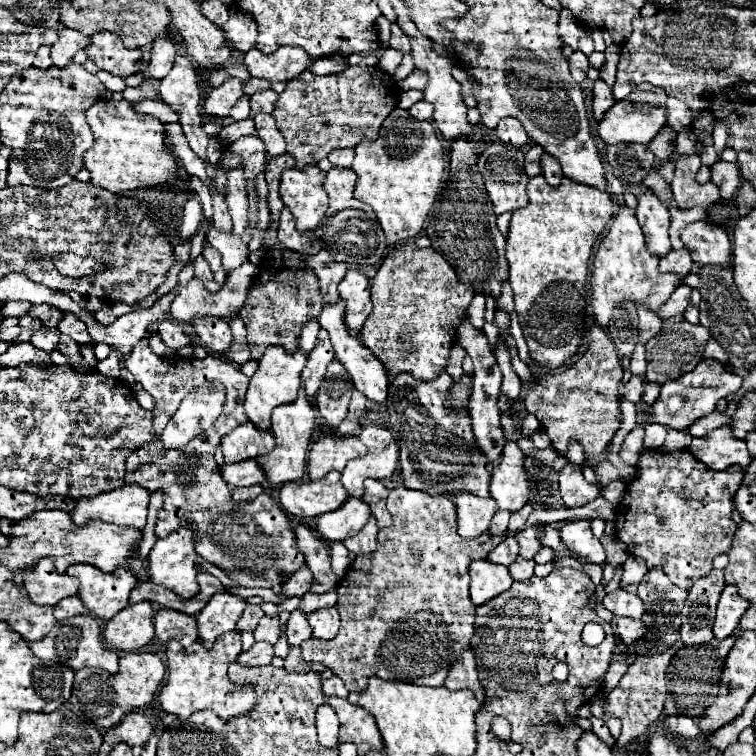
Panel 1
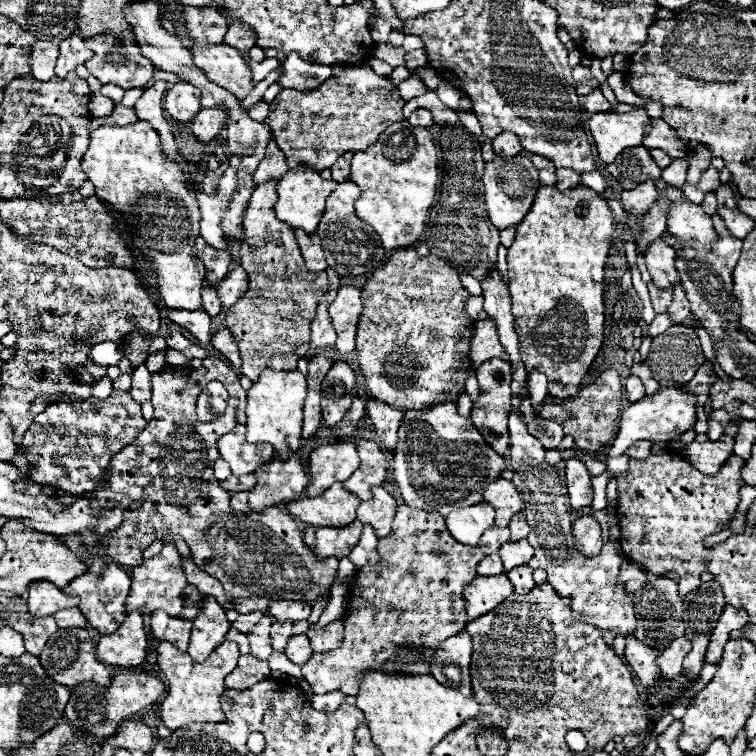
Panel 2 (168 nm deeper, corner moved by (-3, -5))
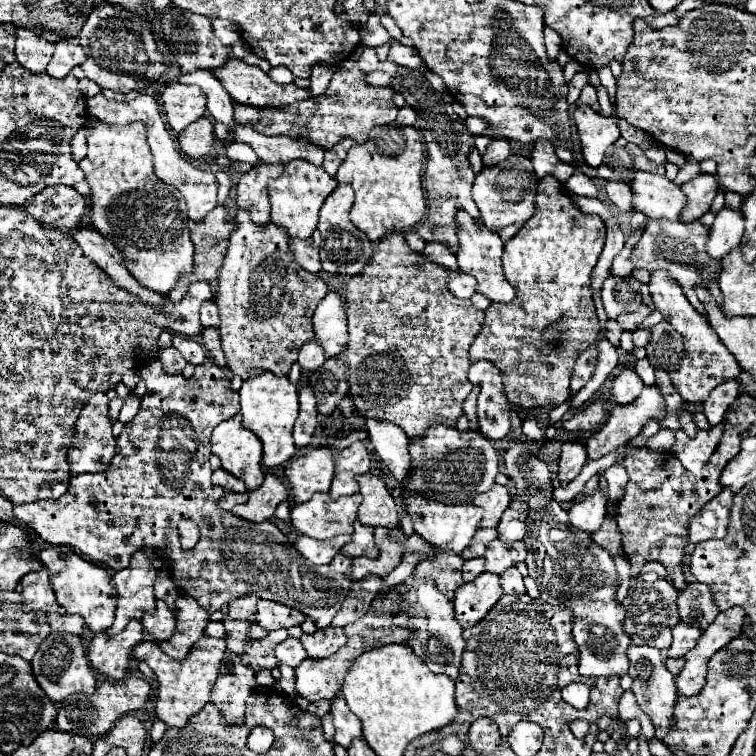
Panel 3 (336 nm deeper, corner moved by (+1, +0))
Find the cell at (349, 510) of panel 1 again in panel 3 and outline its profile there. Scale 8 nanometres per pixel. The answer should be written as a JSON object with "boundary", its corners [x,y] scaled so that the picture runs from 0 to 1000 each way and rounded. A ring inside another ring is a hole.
{"boundary":[[[397,706],[389,717],[392,728],[407,738],[410,743],[415,746],[437,746],[439,738],[450,730],[450,725],[455,720],[460,720],[466,714],[466,709],[444,709],[444,712],[437,712],[437,714],[418,714],[418,712],[407,712],[402,706]]]}

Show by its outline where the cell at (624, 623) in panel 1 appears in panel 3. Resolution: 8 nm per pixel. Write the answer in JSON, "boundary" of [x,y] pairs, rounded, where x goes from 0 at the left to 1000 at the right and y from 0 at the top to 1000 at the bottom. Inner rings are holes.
{"boundary":[[[836,852],[831,857],[831,870],[833,870],[833,886],[831,886],[831,892],[839,897],[836,915],[841,921],[841,929],[847,931],[847,937],[860,947],[862,958],[868,960],[868,976],[876,979],[878,971],[889,960],[889,937],[892,937],[892,929],[894,929],[894,921],[897,921],[892,894],[884,889],[884,884],[878,878],[878,868],[868,857]]]}

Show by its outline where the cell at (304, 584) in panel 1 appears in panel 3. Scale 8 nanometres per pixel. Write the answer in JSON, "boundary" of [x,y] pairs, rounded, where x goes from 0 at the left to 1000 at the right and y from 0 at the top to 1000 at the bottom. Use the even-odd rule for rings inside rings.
{"boundary":[[[344,794],[341,796],[341,810],[339,810],[336,820],[344,828],[349,828],[352,833],[368,833],[368,831],[376,831],[376,828],[399,825],[405,817],[394,807],[386,807],[381,802],[370,802],[368,796]]]}

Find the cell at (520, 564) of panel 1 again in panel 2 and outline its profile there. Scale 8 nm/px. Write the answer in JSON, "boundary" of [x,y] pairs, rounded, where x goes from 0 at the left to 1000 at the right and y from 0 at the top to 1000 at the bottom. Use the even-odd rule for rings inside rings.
{"boundary":[[[698,747],[693,750],[680,750],[677,755],[672,755],[672,766],[680,774],[680,784],[698,784],[706,776],[706,766],[704,766],[704,753]]]}

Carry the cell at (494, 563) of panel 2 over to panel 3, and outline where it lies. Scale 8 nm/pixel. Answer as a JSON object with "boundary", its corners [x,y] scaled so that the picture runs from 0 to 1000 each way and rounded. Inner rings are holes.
{"boundary":[[[624,738],[624,741],[616,741],[614,743],[614,751],[611,751],[611,762],[616,770],[627,767],[632,759],[640,757],[640,738]]]}

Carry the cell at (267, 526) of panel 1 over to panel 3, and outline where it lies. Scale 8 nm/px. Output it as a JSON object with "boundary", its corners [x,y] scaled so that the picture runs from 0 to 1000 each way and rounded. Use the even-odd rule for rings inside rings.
{"boundary":[[[202,475],[185,484],[183,492],[193,505],[188,540],[175,553],[169,566],[164,566],[164,571],[156,577],[153,601],[143,614],[143,622],[127,627],[103,627],[93,635],[87,653],[77,661],[19,669],[21,685],[63,720],[93,722],[124,743],[138,743],[138,749],[148,754],[167,751],[175,733],[180,728],[188,728],[190,722],[214,725],[220,738],[230,743],[228,751],[230,765],[235,767],[233,775],[243,786],[254,786],[254,791],[259,791],[262,799],[275,810],[286,810],[296,799],[304,799],[310,791],[317,791],[323,786],[339,786],[341,791],[362,794],[402,810],[418,823],[421,831],[437,828],[439,817],[444,815],[458,786],[466,778],[466,738],[444,733],[437,746],[418,749],[397,735],[397,730],[384,720],[378,706],[360,688],[323,690],[323,685],[312,685],[312,680],[299,677],[288,669],[294,646],[283,643],[278,635],[278,574],[283,563],[288,563],[294,556],[307,553],[317,542],[317,521],[304,513],[299,489],[280,479],[270,479],[257,488],[259,500],[243,500],[241,495],[217,495],[210,475]],[[246,685],[265,698],[265,714],[254,728],[238,725],[235,690]]]}

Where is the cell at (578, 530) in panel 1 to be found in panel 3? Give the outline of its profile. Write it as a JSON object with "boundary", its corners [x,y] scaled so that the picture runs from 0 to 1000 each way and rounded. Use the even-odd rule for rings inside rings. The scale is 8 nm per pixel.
{"boundary":[[[788,648],[772,664],[759,667],[751,675],[751,683],[754,683],[757,696],[762,696],[778,706],[786,706],[796,696],[799,683],[802,683],[802,659],[794,653],[794,648]]]}

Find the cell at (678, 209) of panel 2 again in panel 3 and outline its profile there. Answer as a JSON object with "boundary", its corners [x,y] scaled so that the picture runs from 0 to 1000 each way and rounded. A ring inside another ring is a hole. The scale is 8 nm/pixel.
{"boundary":[[[841,228],[833,246],[839,251],[839,278],[852,280],[862,291],[899,294],[910,262],[905,262],[905,254],[889,238],[860,228]]]}

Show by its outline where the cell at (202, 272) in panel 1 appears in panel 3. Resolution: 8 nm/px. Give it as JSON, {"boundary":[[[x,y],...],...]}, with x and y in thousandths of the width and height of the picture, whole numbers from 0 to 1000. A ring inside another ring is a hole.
{"boundary":[[[280,397],[267,402],[267,407],[265,407],[265,423],[267,423],[267,431],[291,431],[288,405]]]}

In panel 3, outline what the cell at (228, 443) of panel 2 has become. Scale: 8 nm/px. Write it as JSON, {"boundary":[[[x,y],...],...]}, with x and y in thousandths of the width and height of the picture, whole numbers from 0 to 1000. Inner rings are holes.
{"boundary":[[[317,548],[291,558],[280,569],[280,601],[294,611],[294,619],[325,638],[328,648],[336,648],[349,638],[347,619],[347,585],[320,563]]]}

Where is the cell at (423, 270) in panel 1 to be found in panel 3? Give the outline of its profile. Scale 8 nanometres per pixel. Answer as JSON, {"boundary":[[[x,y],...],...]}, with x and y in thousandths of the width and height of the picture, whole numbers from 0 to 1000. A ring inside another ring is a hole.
{"boundary":[[[513,310],[481,357],[463,368],[458,381],[460,413],[460,505],[471,542],[484,553],[516,556],[526,561],[540,579],[561,577],[571,558],[601,563],[611,548],[611,532],[624,516],[619,505],[619,460],[635,439],[640,413],[630,410],[622,397],[606,397],[593,384],[595,357],[571,349],[558,336],[542,331],[532,310]]]}

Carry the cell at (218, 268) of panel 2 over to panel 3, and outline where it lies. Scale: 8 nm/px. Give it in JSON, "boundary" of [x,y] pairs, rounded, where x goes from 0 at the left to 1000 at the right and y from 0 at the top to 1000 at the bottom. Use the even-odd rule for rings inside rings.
{"boundary":[[[286,272],[280,280],[275,280],[275,286],[265,296],[251,294],[251,315],[254,315],[257,328],[259,328],[259,333],[257,333],[257,357],[251,362],[241,362],[235,378],[228,381],[228,389],[222,389],[225,394],[238,397],[246,389],[249,378],[254,373],[265,373],[265,370],[278,373],[280,384],[286,384],[291,352],[296,347],[296,336],[299,336],[299,328],[302,328],[302,315],[310,307],[310,302],[312,302],[312,294],[310,294],[310,288],[302,283],[302,278],[296,272]]]}

